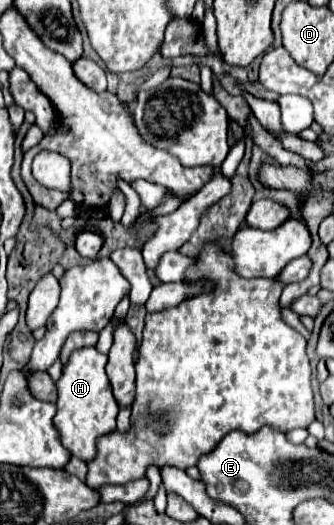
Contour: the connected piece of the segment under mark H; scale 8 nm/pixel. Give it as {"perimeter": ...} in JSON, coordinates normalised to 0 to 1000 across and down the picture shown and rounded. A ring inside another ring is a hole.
{"perimeter":[[[251,661],[240,669],[222,669],[210,676],[210,688],[204,695],[192,699],[192,710],[186,718],[174,722],[168,737],[174,737],[174,787],[162,794],[162,806],[168,813],[180,813],[180,832],[186,832],[186,848],[234,874],[251,874],[251,878],[269,878],[287,870],[287,836],[317,829],[317,825],[335,825],[347,821],[347,790],[353,790],[353,768],[335,752],[335,737],[329,737],[329,726],[317,718],[317,699],[323,691],[323,680],[311,672],[299,672],[287,661]]]}

